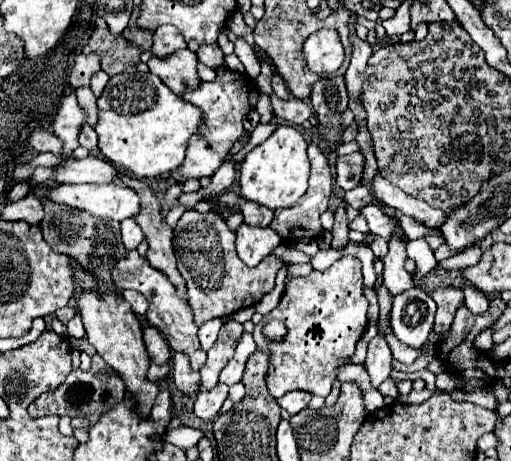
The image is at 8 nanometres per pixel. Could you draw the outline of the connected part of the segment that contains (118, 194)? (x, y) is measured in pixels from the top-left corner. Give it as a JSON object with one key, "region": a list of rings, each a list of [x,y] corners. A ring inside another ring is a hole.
{"region":[[[120,183],[58,185],[48,191],[48,199],[114,221],[124,221],[140,213],[140,197]]]}

